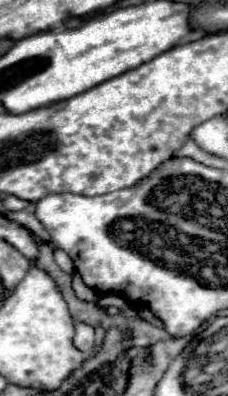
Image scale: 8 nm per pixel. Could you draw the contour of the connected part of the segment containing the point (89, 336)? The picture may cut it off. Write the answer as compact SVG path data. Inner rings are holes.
M78 322L76 324L76 336L74 336L74 346L80 352L92 352L96 344L96 336L94 336L94 328L88 324Z

